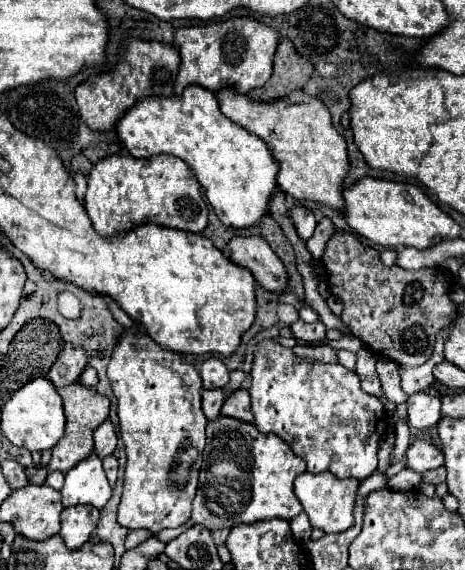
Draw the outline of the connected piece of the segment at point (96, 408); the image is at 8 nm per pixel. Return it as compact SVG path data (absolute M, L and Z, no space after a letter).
M74 382L66 388L60 388L60 396L64 400L66 432L64 432L62 440L58 440L58 444L52 448L52 460L48 464L48 472L54 472L54 470L68 472L80 460L84 460L92 454L92 434L108 418L108 406L110 406L110 402L104 396L100 396L94 388L88 388L80 382Z

